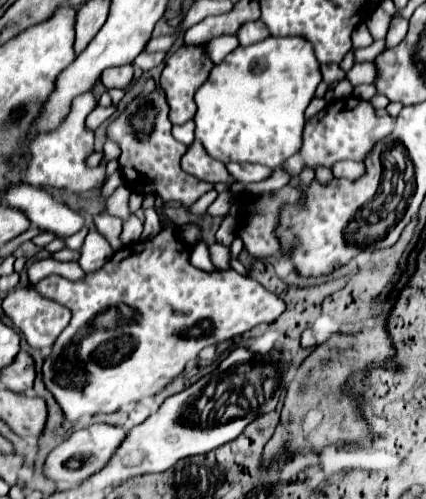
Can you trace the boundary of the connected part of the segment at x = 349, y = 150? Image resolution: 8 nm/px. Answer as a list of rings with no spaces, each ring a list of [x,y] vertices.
[[[356,97],[336,99],[326,105],[320,113],[316,113],[312,119],[304,125],[304,143],[300,153],[292,155],[282,163],[282,169],[290,177],[298,177],[304,167],[310,167],[316,171],[316,167],[328,167],[332,169],[338,161],[364,161],[374,145],[382,139],[386,139],[394,131],[394,119],[392,117],[378,117],[376,109],[368,101],[360,101]]]

